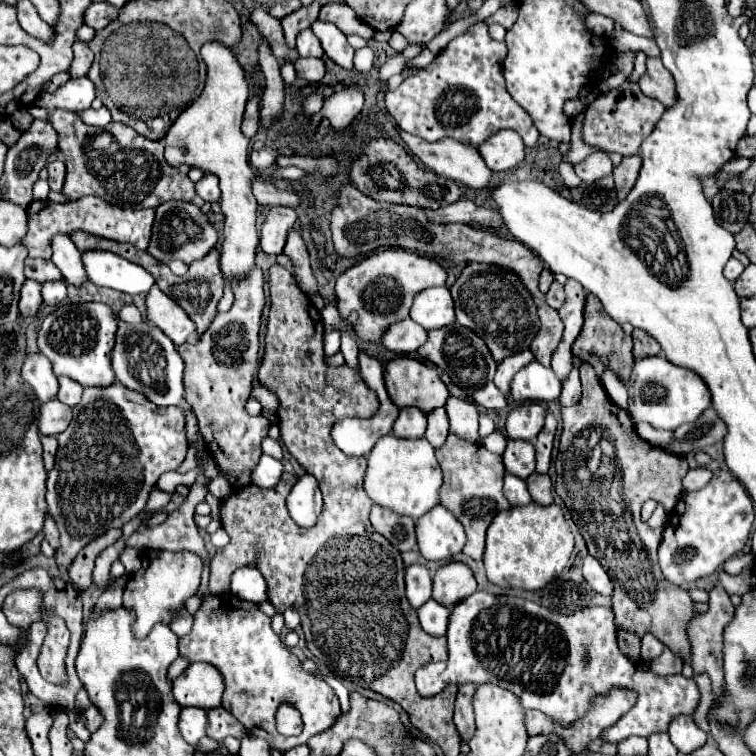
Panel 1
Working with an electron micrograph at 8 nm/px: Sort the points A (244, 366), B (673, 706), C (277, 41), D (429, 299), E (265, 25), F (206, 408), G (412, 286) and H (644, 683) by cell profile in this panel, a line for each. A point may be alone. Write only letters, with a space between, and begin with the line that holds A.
A F
B H
C E
D
G

